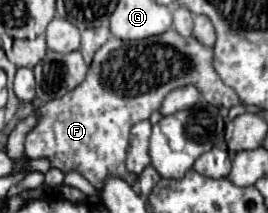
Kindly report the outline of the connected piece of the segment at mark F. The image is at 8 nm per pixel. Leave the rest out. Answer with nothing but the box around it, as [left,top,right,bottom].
[26,28,240,188]

